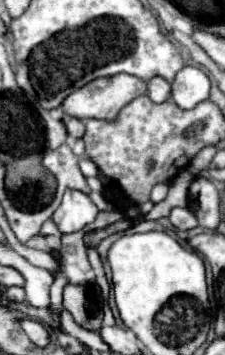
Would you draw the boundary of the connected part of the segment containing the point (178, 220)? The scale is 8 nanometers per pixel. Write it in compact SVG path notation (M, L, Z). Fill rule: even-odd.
M176 207L176 209L172 209L172 213L170 213L168 219L172 221L172 225L176 229L182 229L182 231L190 231L190 229L194 229L198 225L196 215L188 207Z

